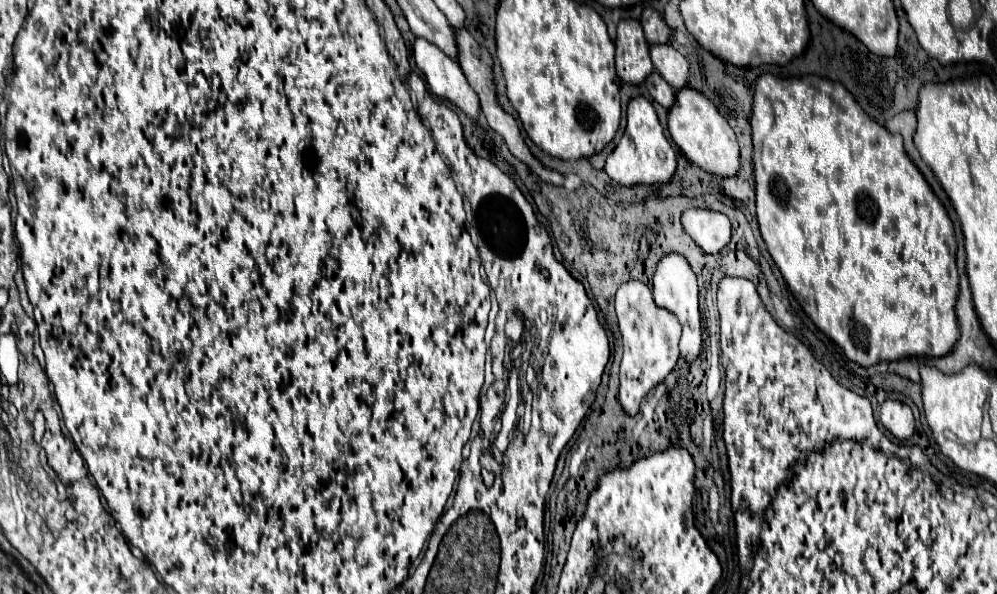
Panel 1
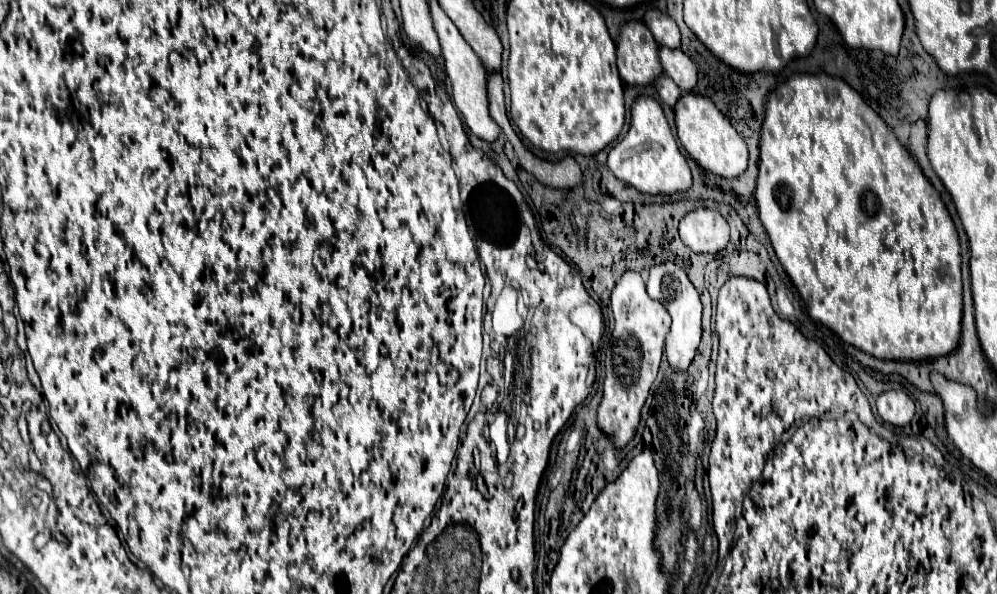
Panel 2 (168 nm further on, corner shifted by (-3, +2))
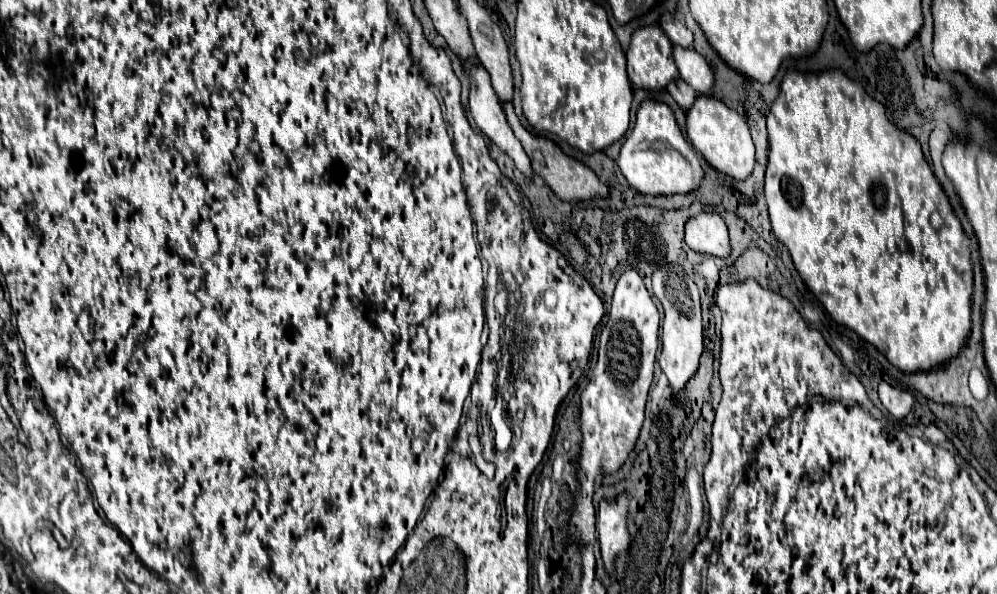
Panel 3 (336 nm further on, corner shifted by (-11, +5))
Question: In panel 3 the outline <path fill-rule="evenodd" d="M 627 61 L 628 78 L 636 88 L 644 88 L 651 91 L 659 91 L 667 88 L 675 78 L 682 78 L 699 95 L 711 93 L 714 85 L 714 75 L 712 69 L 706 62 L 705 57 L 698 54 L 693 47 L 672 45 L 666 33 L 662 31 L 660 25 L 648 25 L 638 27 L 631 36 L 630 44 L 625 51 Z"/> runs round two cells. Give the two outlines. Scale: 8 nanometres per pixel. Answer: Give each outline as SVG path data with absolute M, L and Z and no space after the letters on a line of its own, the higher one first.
M660 25L638 27L633 32L630 44L625 51L627 74L631 85L638 89L659 91L667 88L667 84L675 78L679 78L678 67L674 63L672 50L672 42L670 42L666 33L662 31Z
M673 45L672 54L678 67L679 78L685 80L697 94L710 94L714 85L714 75L705 57L693 50L693 47L684 48L677 45Z

